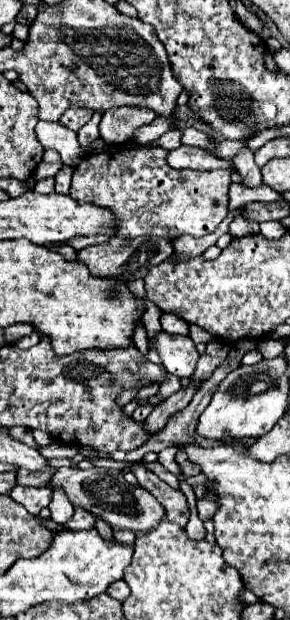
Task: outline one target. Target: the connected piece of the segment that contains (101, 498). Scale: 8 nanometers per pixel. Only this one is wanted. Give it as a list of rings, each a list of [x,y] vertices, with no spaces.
[[[77,466],[57,468],[53,478],[49,480],[51,488],[61,488],[73,506],[87,510],[95,518],[101,518],[111,524],[111,528],[131,530],[131,532],[147,532],[161,524],[165,518],[165,508],[155,500],[151,492],[141,486],[131,486],[121,470],[113,468],[89,468],[81,470]]]

